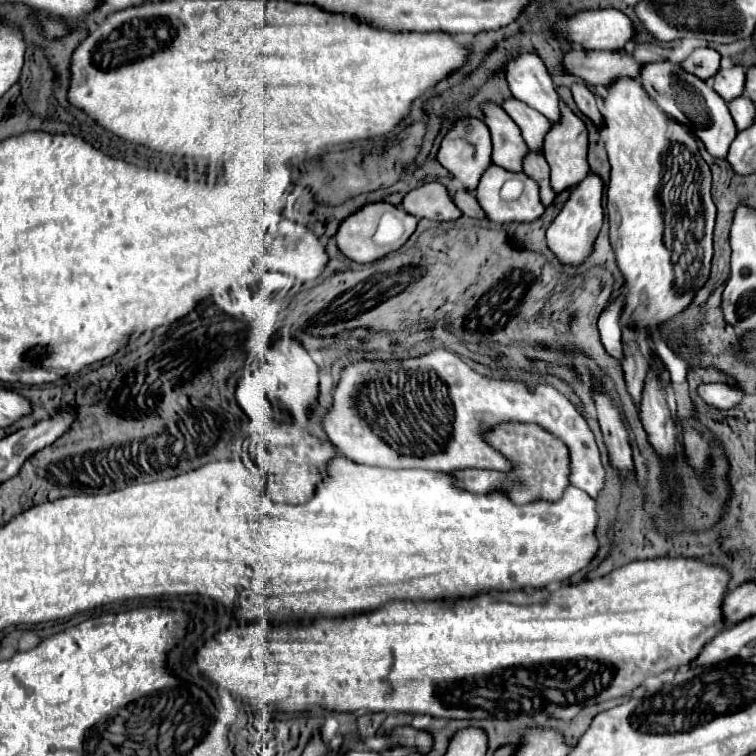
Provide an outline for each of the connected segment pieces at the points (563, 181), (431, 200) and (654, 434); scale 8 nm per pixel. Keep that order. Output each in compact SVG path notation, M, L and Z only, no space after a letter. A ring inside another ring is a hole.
M560 101L560 119L550 127L550 131L544 139L544 155L550 165L550 185L556 193L578 185L586 177L586 173L590 171L586 153L588 153L586 119L578 111L570 109L564 101Z
M438 181L424 183L422 187L408 191L400 207L418 219L426 217L434 221L454 221L462 215L460 209L452 205L452 197L444 185Z
M652 353L640 409L650 443L662 457L672 457L676 445L676 425L668 403L668 379L664 377L666 371L666 363L656 353Z

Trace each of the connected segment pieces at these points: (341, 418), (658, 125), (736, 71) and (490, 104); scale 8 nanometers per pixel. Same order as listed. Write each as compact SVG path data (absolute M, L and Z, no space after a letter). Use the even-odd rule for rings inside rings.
M440 347L440 349L432 349L428 355L420 355L420 357L412 357L412 359L402 359L402 361L368 361L368 359L360 359L354 363L348 363L342 371L340 371L340 381L332 393L332 405L328 407L328 411L322 417L322 429L328 435L328 439L342 451L342 455L346 455L348 459L362 463L362 465L376 465L376 467L390 467L390 469L404 469L404 467L418 467L418 469L430 469L430 471L454 471L454 469L466 469L466 467L478 467L478 469L498 469L498 471L510 471L510 461L500 455L496 449L492 449L484 439L482 433L488 431L490 427L502 423L502 421L522 421L522 423L538 423L544 429L548 429L550 433L558 435L560 439L564 439L564 443L570 449L570 465L572 465L572 475L570 481L574 487L586 491L590 497L598 497L598 493L604 489L604 477L606 471L602 467L600 461L600 451L596 447L594 441L594 433L590 431L586 419L576 411L576 407L560 394L555 388L548 384L539 384L534 391L529 391L526 383L522 381L514 381L514 379L490 379L484 377L480 373L476 373L470 365L466 365L456 353Z
M622 79L622 81L614 81L614 85L610 85L610 89L606 89L606 97L602 99L602 117L604 117L604 131L602 131L602 139L606 143L606 151L608 151L608 161L610 161L610 183L606 189L606 207L608 207L608 221L610 221L610 243L616 251L616 261L620 271L626 277L626 293L624 293L624 311L622 311L622 321L628 323L630 327L644 327L650 329L652 325L660 325L662 321L674 317L676 313L680 313L682 309L686 309L696 293L696 289L700 289L710 273L710 259L712 259L712 231L714 231L714 219L716 219L716 207L712 203L710 197L710 167L706 165L706 161L702 159L700 151L698 151L698 137L694 137L694 133L690 129L686 129L686 125L674 121L672 117L668 117L662 109L658 109L656 103L650 101L648 93L642 89L640 81L634 79Z
M732 65L728 69L720 69L714 75L714 91L724 99L732 101L744 93L744 67L742 65Z
M484 101L480 109L492 133L492 143L494 143L492 161L514 173L522 171L522 159L528 153L528 147L512 117L494 101Z

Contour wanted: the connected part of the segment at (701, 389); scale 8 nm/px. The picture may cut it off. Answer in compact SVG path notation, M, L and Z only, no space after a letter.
M702 383L698 385L698 395L702 397L702 401L714 409L726 411L736 407L742 397L744 391L738 385L726 385L726 383Z

